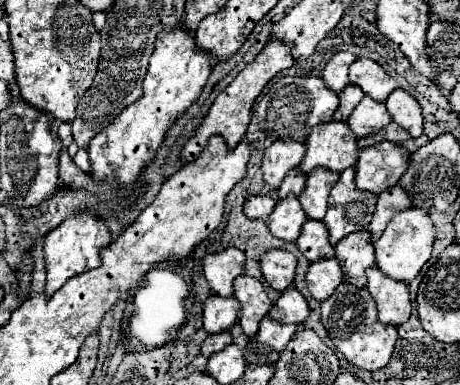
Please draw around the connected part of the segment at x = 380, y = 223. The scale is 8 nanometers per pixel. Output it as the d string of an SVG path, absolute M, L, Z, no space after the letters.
M395 185L383 193L379 193L379 199L377 199L377 209L375 209L375 215L373 215L373 221L369 225L369 231L371 231L371 241L375 243L381 233L385 231L387 223L401 211L409 209L411 207L411 199L407 197L407 193Z

